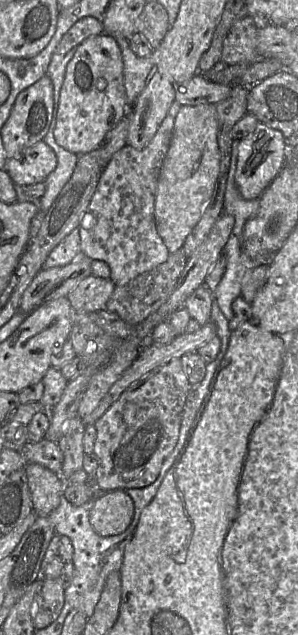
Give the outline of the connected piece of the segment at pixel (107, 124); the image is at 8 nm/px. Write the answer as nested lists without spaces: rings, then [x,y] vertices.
[[[108,34],[88,37],[78,45],[66,66],[56,116],[55,141],[76,155],[89,153],[100,147],[107,133],[125,116],[123,61],[117,41]]]

